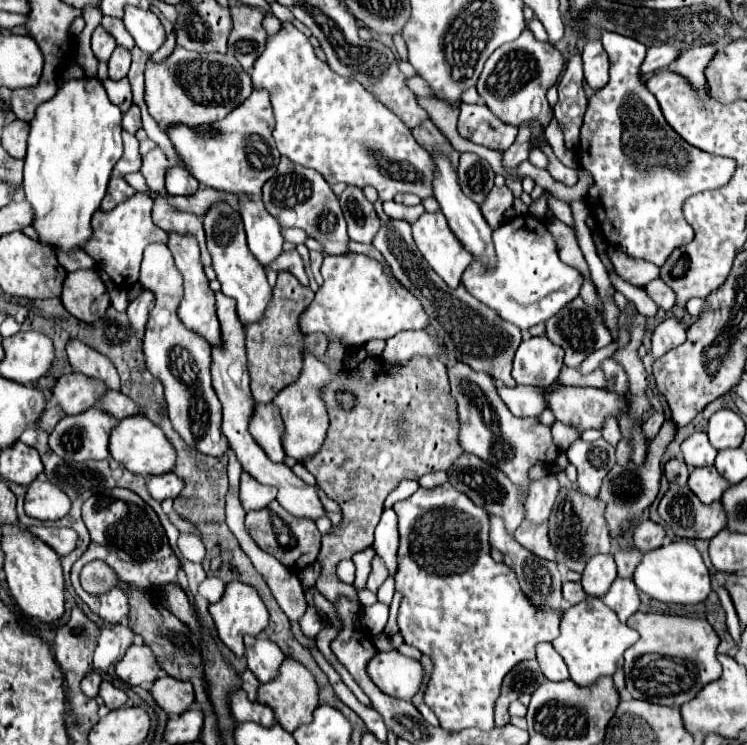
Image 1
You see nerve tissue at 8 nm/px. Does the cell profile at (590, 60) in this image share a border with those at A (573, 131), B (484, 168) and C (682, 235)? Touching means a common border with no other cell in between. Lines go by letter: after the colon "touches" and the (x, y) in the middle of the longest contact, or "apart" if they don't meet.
A: touches (582, 66)
B: apart
C: touches (609, 65)

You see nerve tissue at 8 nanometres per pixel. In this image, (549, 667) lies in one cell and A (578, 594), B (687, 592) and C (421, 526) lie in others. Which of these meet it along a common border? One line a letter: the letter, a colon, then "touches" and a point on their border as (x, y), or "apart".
A: apart
B: apart
C: touches (539, 643)

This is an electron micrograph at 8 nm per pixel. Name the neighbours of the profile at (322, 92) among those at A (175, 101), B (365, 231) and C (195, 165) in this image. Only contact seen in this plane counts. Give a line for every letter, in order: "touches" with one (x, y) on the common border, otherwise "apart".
A: touches (251, 80)
B: touches (356, 186)
C: touches (273, 116)

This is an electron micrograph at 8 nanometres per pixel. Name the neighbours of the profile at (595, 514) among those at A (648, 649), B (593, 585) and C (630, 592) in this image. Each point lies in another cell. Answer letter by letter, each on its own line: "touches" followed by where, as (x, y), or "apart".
A: apart
B: touches (592, 556)
C: apart

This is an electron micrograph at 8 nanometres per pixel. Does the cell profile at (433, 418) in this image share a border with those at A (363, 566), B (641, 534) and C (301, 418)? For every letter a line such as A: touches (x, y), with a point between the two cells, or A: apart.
A: touches (361, 550)
B: apart
C: touches (328, 421)

